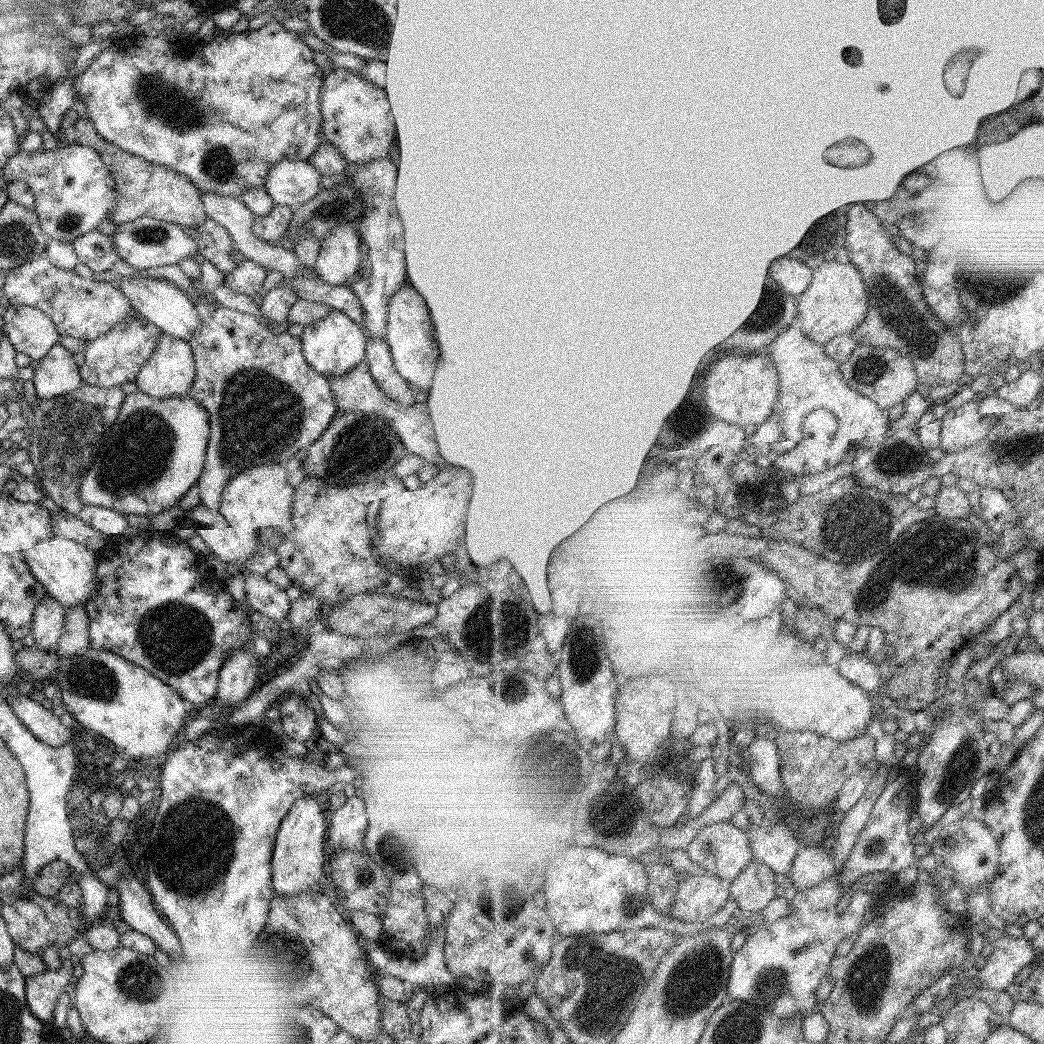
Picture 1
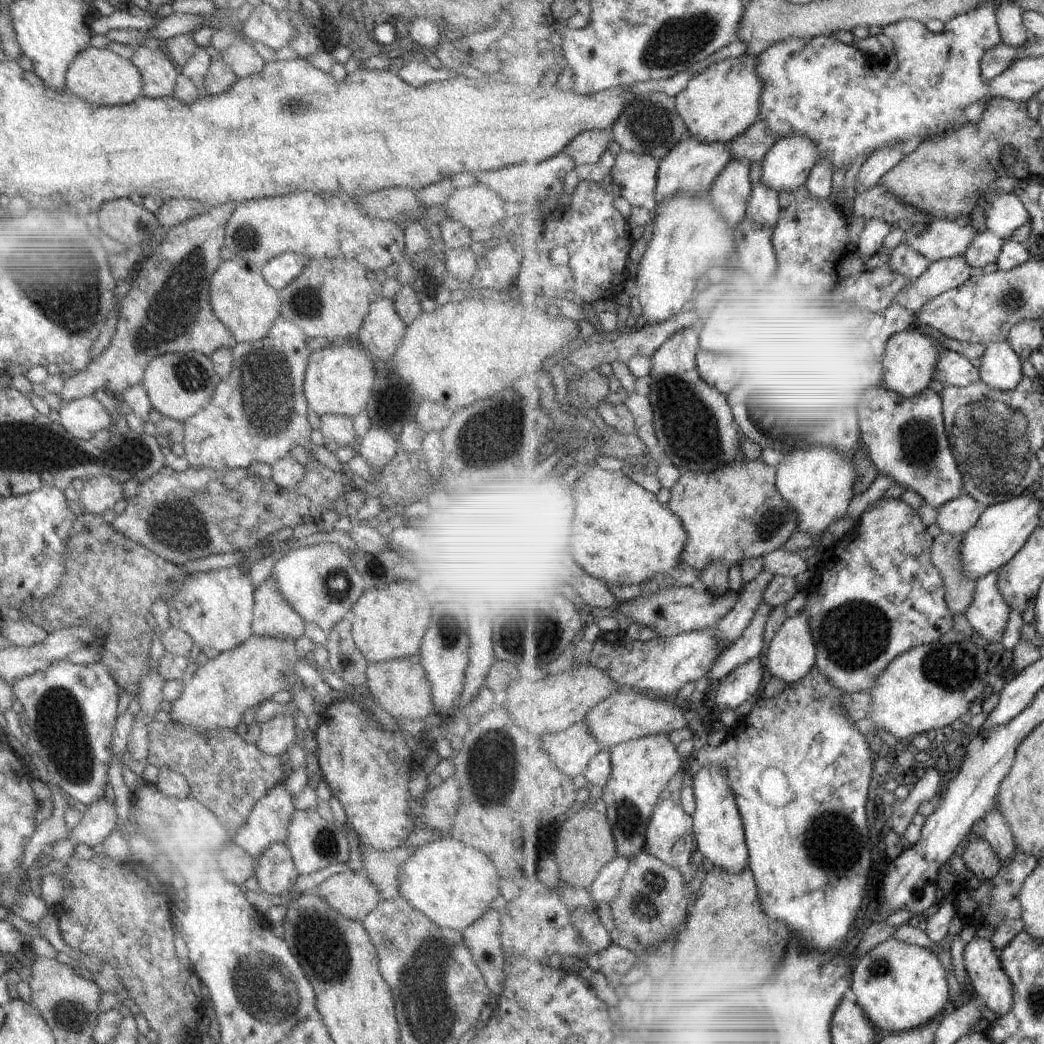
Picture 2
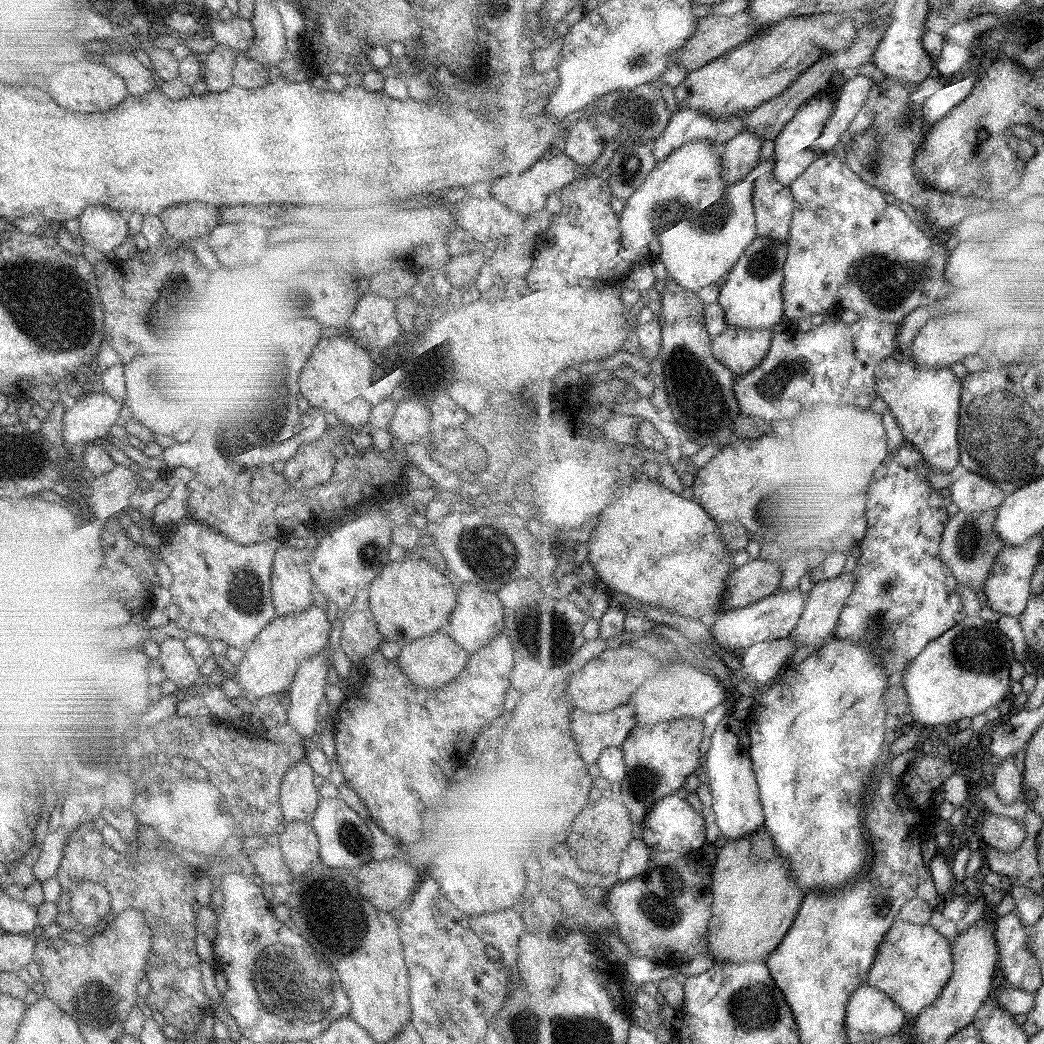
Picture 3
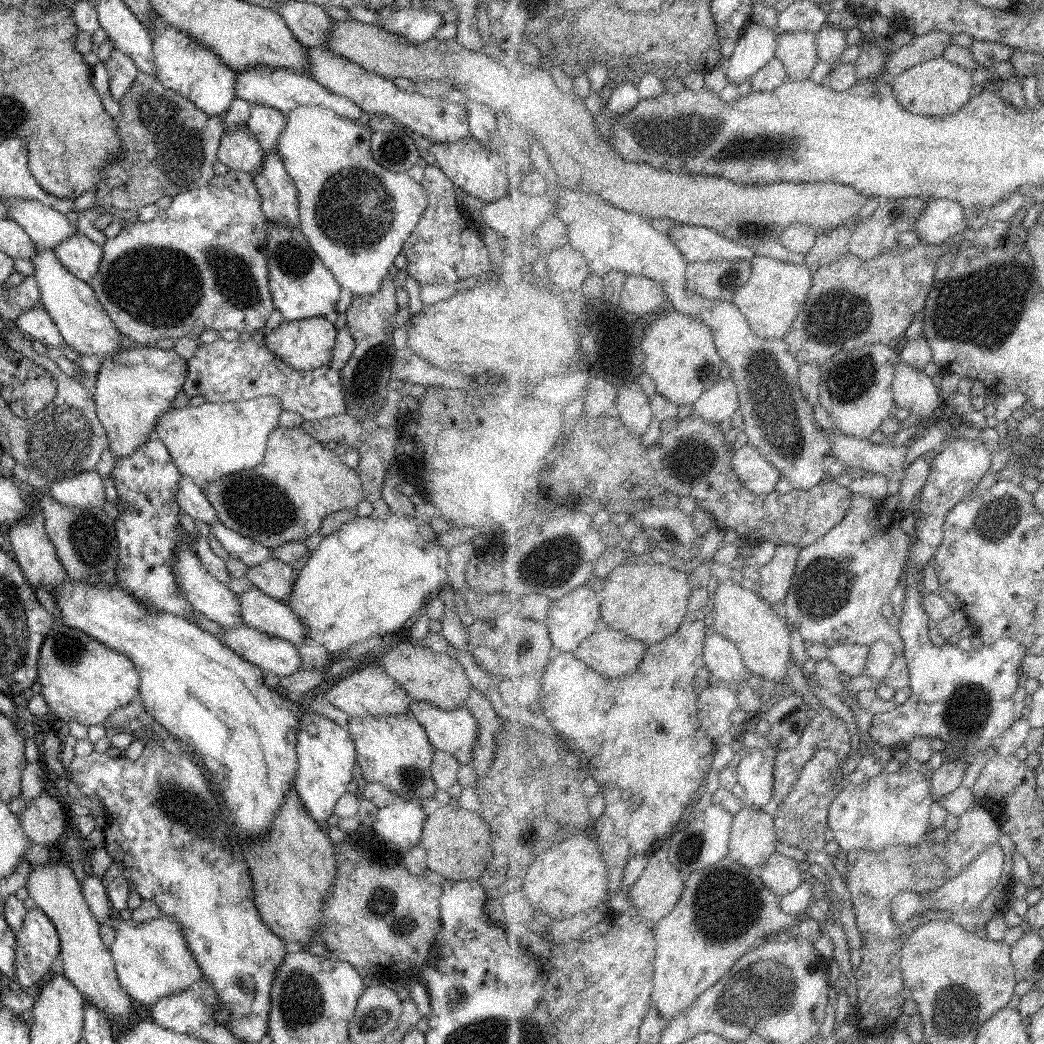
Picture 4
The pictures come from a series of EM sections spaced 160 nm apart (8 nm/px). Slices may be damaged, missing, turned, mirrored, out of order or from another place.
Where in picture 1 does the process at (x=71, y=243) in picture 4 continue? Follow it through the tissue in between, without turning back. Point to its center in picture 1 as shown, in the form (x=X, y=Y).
(x=160, y=302)

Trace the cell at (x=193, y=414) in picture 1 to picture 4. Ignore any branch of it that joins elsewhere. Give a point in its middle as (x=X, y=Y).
(x=132, y=388)

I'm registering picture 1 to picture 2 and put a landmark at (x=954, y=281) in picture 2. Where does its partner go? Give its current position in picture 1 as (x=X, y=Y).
(x=106, y=279)

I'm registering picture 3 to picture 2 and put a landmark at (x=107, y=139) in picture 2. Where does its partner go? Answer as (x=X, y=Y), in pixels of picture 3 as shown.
(x=91, y=147)

